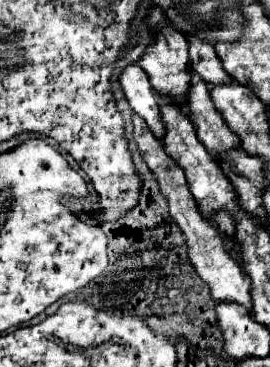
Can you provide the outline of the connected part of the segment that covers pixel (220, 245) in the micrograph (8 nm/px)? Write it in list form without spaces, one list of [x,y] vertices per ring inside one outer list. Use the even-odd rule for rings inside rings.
[[[138,115],[132,117],[134,121],[134,139],[138,143],[138,149],[144,157],[144,161],[148,163],[150,171],[154,173],[160,191],[166,195],[168,199],[168,207],[170,207],[170,215],[174,217],[174,221],[178,223],[178,227],[184,231],[186,235],[186,245],[188,245],[188,255],[190,255],[190,263],[196,267],[198,275],[202,277],[202,281],[208,283],[212,297],[216,301],[226,301],[226,303],[238,303],[244,305],[248,309],[248,313],[252,315],[252,297],[250,297],[250,277],[246,275],[246,271],[242,271],[242,267],[238,265],[238,261],[230,255],[224,235],[212,225],[208,223],[198,209],[198,203],[194,199],[194,195],[188,189],[186,177],[182,167],[164,151],[164,145],[160,141],[154,139],[152,131],[146,127],[144,119],[140,119]]]

